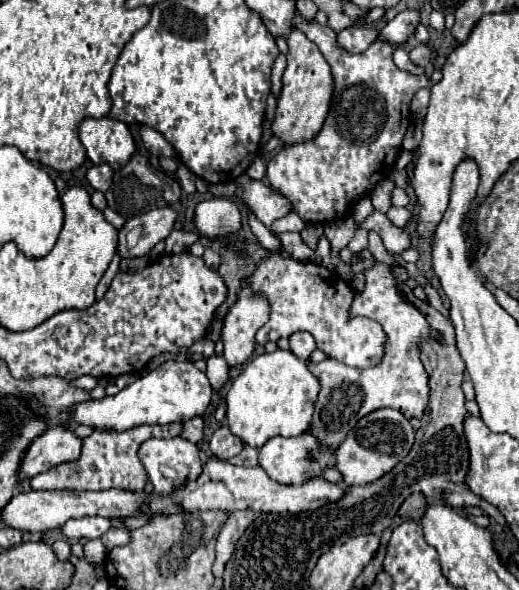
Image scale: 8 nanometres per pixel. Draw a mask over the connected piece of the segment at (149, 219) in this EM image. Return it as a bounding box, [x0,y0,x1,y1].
[119,205,177,257]

